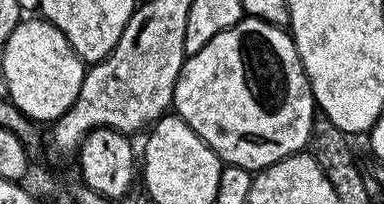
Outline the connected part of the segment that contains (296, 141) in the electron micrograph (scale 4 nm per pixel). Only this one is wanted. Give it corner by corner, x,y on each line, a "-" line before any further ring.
243,17
236,25
224,29
224,33
216,33
216,37
212,37
212,41
208,41
208,45
204,45
204,49
200,49
200,53
186,56
186,62
183,63
180,69
180,77
176,81
172,107
176,114
218,154
223,164
231,167
243,167
245,171
251,173
257,173
264,170
265,167
271,167
273,163
286,159
289,155
299,154
309,144
316,114
314,94
310,88
308,77
302,68
293,35
290,34
289,30
280,28
275,24
249,17

